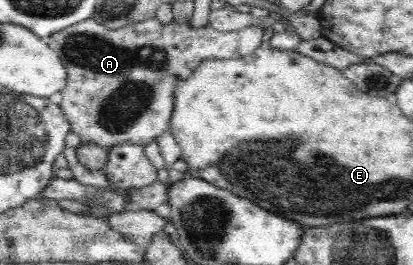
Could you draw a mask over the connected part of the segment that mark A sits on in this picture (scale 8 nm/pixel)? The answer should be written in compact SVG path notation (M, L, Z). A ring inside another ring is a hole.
M93 17L87 18L65 30L52 34L46 41L57 53L66 68L68 79L61 90L63 100L60 104L63 115L71 124L71 131L77 133L83 143L95 143L98 146L115 148L121 143L133 143L147 148L148 144L170 129L171 116L175 108L173 91L205 59L241 58L251 54L266 43L267 33L251 27L239 32L217 32L211 25L193 28L187 23L159 22L149 18L143 22L133 22L117 30L109 30Z

